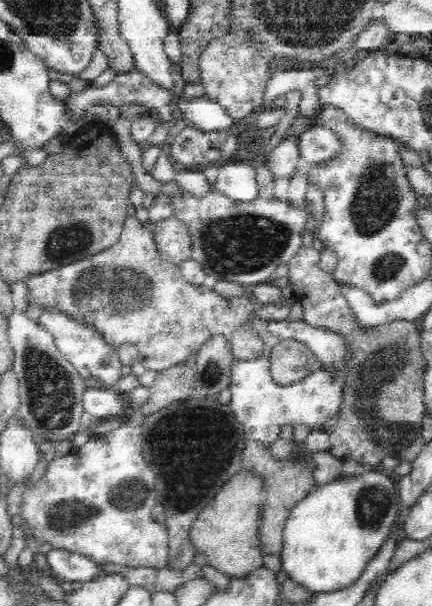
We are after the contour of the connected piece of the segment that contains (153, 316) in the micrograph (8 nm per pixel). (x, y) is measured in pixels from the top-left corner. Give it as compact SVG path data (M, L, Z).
M136 216L126 218L122 236L112 248L60 270L30 276L24 284L32 304L42 306L42 310L62 310L80 324L98 330L110 348L132 344L140 356L138 362L158 374L198 354L212 336L230 340L232 356L242 362L250 362L264 352L262 338L250 328L256 302L244 294L226 300L210 288L188 284L180 266L164 262L158 254L152 226L140 224Z

